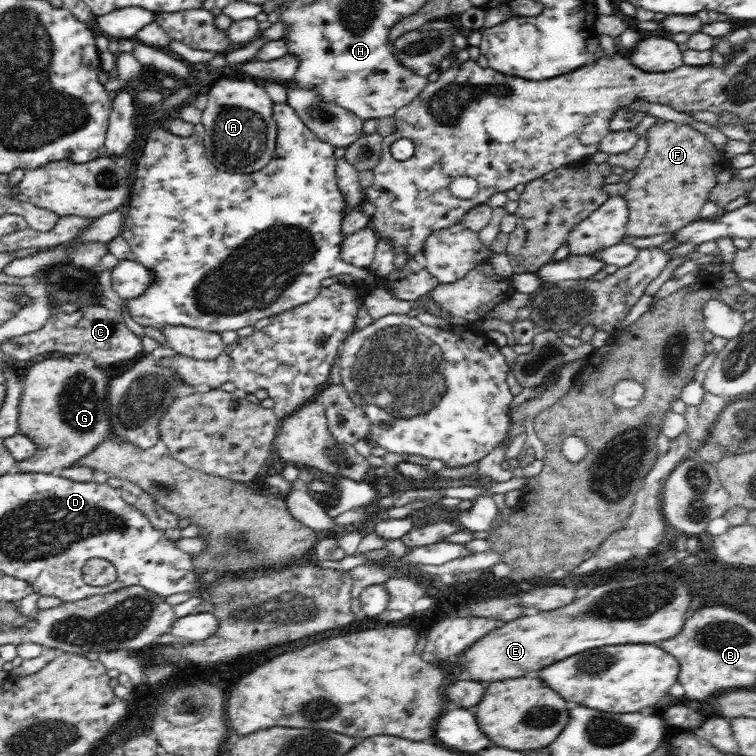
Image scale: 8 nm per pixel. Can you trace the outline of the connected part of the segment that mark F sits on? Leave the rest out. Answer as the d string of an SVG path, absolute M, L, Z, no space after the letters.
M656 119L645 136L647 150L641 164L633 169L635 177L626 182L628 189L623 196L629 212L626 232L640 238L675 233L700 221L700 212L719 183L720 172L730 168L730 159L690 124Z

